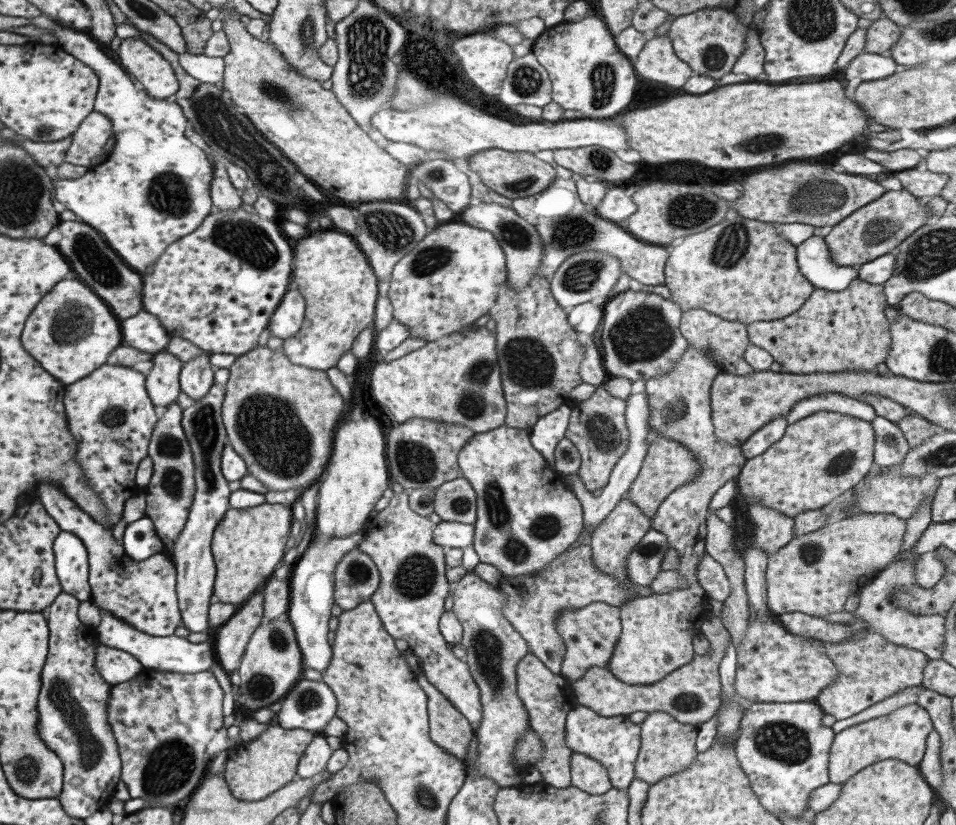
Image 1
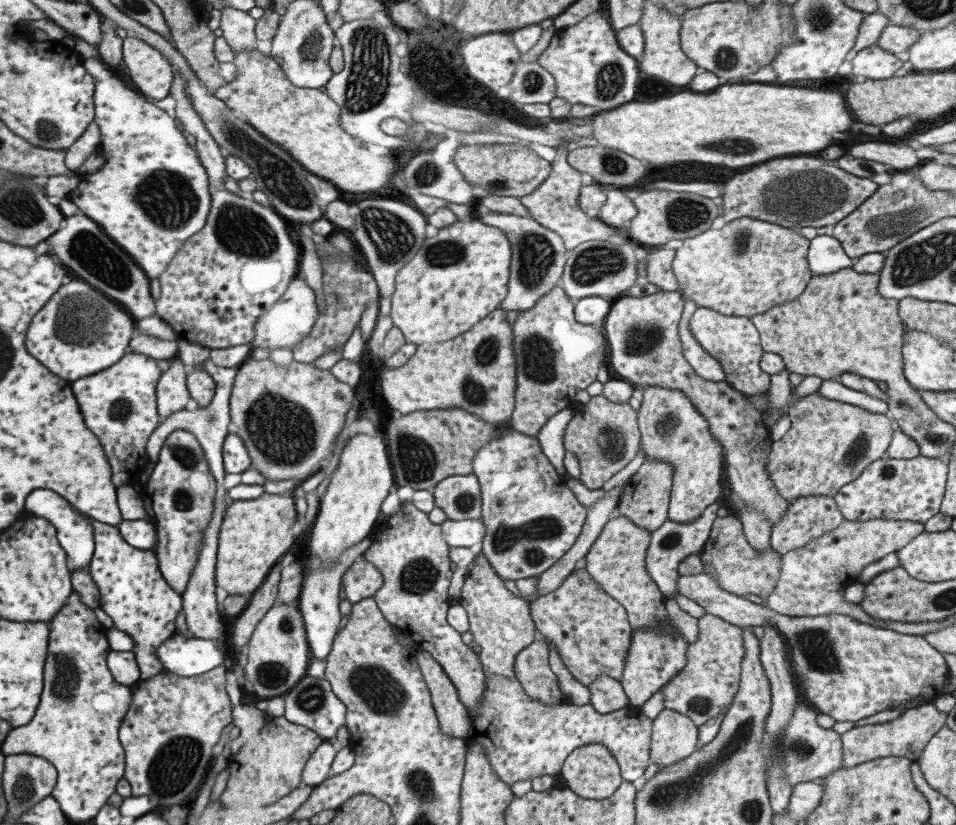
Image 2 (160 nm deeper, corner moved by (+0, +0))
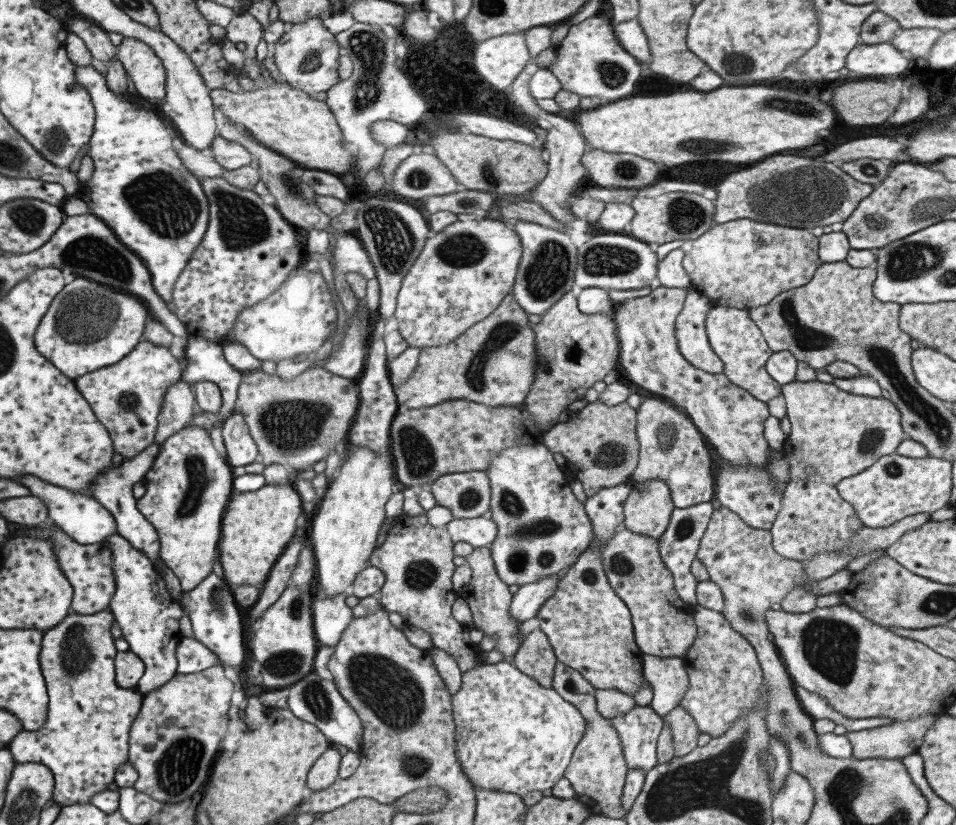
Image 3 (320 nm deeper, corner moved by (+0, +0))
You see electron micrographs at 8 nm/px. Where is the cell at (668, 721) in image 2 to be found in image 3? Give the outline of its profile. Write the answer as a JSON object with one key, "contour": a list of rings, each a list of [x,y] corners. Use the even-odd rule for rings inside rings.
{"contour":[[[681,706],[673,708],[661,720],[662,724],[669,725],[673,757],[685,756],[696,748],[697,737],[700,733],[697,731],[693,718]]]}

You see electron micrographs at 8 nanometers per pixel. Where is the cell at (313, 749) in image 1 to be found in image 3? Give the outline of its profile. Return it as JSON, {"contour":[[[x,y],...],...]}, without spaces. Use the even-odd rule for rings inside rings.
{"contour":[[[331,746],[313,762],[306,777],[306,790],[317,791],[327,788],[337,780],[341,754]]]}

